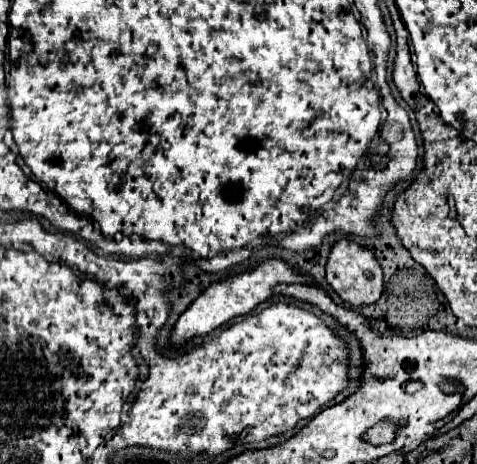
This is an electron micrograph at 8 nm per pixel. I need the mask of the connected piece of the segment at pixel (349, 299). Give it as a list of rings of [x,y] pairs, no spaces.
[[[339,240],[333,246],[329,254],[329,262],[327,262],[327,282],[341,296],[341,300],[351,306],[375,304],[382,295],[384,286],[383,271],[375,262],[375,256],[369,250],[349,240]]]

